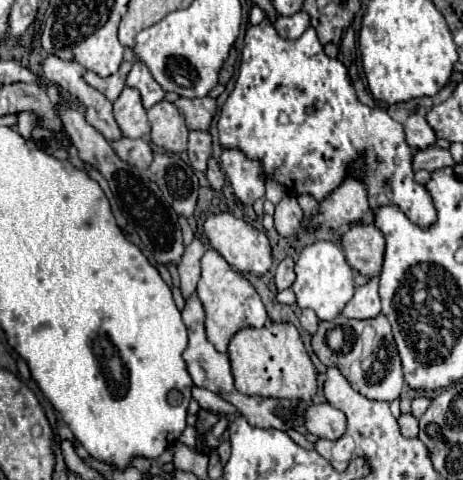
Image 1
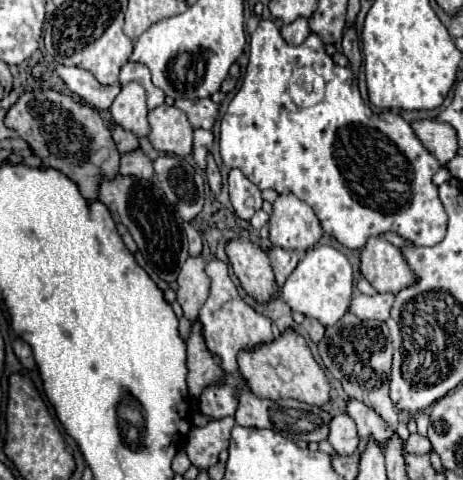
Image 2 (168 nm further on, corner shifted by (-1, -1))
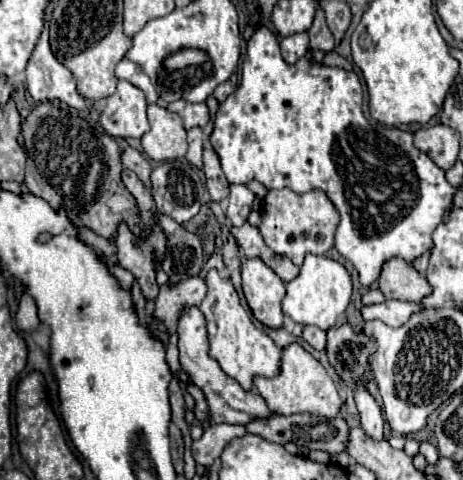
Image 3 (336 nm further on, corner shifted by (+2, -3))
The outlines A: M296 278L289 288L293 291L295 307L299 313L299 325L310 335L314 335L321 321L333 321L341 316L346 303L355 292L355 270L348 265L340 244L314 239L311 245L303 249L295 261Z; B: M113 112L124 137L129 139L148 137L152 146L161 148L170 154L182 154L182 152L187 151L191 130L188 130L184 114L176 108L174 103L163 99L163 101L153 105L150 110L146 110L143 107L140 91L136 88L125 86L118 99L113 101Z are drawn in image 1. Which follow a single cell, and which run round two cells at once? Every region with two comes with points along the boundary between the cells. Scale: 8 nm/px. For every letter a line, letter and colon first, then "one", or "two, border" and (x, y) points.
A: two, border (299, 311), (303, 308), (309, 308), (321, 320)
B: two, border (147, 110), (146, 117), (150, 126), (148, 136)

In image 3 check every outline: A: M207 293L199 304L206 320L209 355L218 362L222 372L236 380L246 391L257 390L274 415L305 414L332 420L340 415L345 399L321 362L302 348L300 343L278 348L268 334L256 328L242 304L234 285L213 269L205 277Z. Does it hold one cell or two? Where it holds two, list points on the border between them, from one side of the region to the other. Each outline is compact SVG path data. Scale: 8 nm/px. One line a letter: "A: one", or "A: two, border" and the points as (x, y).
A: two, border (282, 350), (280, 353), (279, 372), (272, 377), (258, 375), (252, 381), (253, 388)

